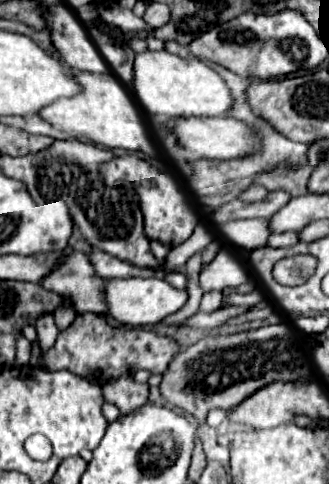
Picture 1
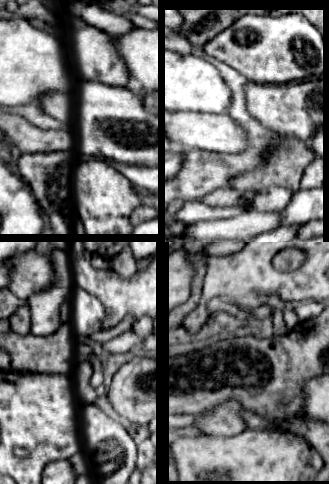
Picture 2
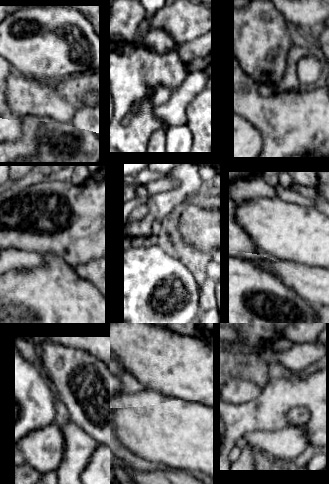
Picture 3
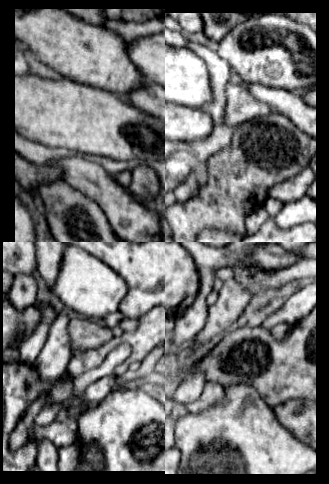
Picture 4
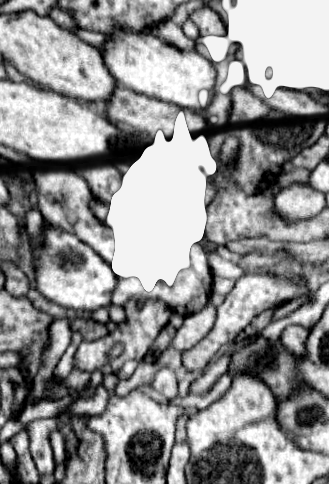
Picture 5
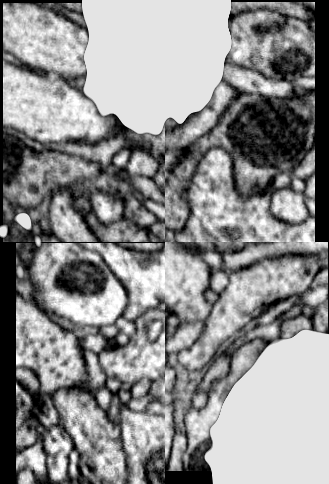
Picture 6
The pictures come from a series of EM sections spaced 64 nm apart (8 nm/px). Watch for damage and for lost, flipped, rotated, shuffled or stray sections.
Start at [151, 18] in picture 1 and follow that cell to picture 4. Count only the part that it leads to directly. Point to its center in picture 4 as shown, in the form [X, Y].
[191, 20]

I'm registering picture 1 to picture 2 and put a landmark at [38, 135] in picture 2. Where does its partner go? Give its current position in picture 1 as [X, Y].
[25, 140]

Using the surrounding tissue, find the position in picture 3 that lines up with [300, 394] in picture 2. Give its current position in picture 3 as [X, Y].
[92, 241]

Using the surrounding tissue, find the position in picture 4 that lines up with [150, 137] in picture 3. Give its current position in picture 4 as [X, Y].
[42, 454]

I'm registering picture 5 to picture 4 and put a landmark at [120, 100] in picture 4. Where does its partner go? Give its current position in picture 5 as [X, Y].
[108, 113]

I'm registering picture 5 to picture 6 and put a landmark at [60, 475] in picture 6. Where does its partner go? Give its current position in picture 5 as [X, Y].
[44, 462]

